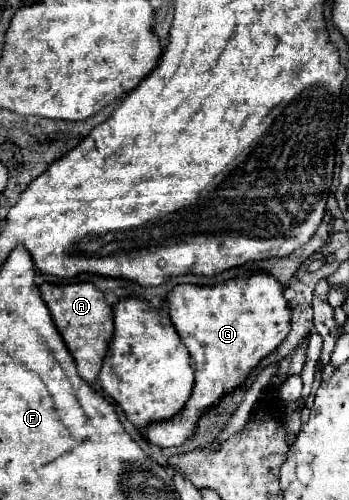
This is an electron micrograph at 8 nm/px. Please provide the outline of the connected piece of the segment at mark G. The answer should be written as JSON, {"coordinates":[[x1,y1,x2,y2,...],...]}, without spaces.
{"coordinates":[[254,271,244,277,230,279,216,287,178,285,170,291,170,295,168,295,170,317,172,317,172,323,174,323,178,335,182,337,182,343,186,345,186,349,190,351,190,357,194,361,196,385,194,385,194,391,190,395,186,407,176,417,172,417,168,421,152,423,150,427,146,427,146,437,150,443,154,443,158,447,182,445,186,439,190,439,194,435,198,419,204,413,208,413,208,409,216,407,216,403,224,395,234,393,238,387,242,387,246,383,248,375,258,367,258,363,264,357,268,357,274,349,280,347,280,343,290,333,290,315,292,315,282,291,284,291,284,287,272,275,268,275,264,271]]}

